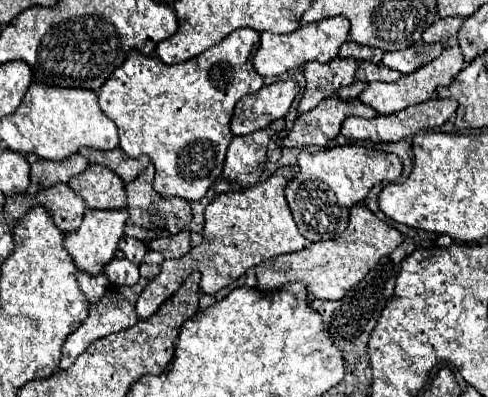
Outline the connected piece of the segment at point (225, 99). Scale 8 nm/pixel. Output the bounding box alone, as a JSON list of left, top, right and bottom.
[99,28,263,202]

